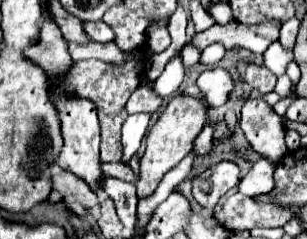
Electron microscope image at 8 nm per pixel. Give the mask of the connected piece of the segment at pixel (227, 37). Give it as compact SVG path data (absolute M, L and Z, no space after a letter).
M264 21L258 25L242 25L242 23L228 23L228 25L214 25L202 33L198 33L192 41L198 49L208 47L210 43L222 43L226 49L244 47L252 53L264 53L270 43L278 41L280 37L280 21Z

